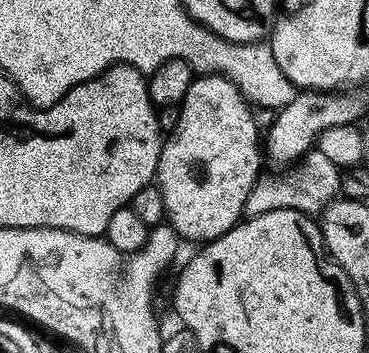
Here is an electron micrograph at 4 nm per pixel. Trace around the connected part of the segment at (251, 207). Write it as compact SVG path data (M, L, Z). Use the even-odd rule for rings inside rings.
M317 149L307 151L301 161L278 174L282 175L263 174L255 183L246 202L247 216L268 213L272 209L292 209L303 211L311 217L318 217L329 203L339 198L341 191L338 190L342 187L343 172L336 165L332 165L332 161L328 161L328 157L324 157L324 153Z

